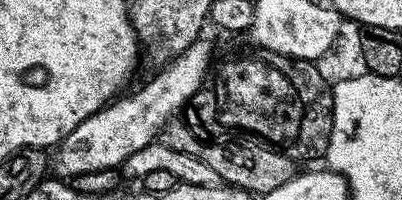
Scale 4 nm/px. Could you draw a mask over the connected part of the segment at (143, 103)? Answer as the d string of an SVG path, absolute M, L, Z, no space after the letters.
M206 39L194 41L192 47L188 47L188 51L184 51L175 61L171 61L164 68L161 68L158 71L159 74L152 78L143 89L136 90L131 97L126 97L127 95L119 96L117 99L111 101L106 108L100 110L99 113L94 113L88 119L84 119L84 123L80 123L80 127L76 127L76 131L72 131L63 141L58 142L56 148L53 150L53 172L59 178L73 179L76 175L88 175L88 171L118 169L125 166L128 155L136 155L136 151L140 151L140 147L148 147L155 144L159 140L160 134L165 129L166 124L175 120L181 114L178 112L186 104L189 106L193 102L194 96L201 89L202 82L207 80L212 68L210 56L213 53L214 49L206 42Z

